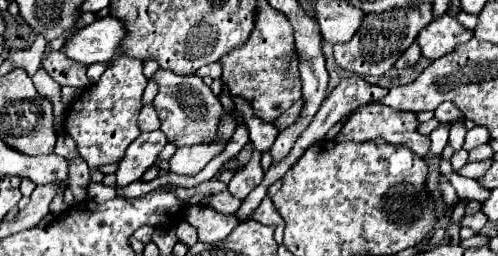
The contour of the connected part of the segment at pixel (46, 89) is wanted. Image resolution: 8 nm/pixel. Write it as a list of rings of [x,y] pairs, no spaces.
[[[39,68],[33,76],[31,76],[35,88],[39,94],[47,96],[49,100],[53,100],[53,112],[55,112],[55,126],[59,122],[59,112],[63,112],[63,102],[61,102],[61,86],[45,72],[45,68]]]

